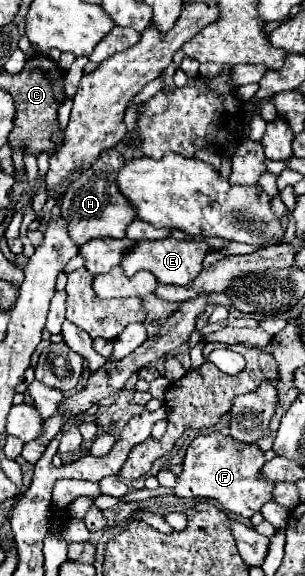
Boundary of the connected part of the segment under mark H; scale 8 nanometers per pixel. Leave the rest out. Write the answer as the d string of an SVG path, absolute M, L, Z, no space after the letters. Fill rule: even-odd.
M102 151L102 155L96 159L96 163L82 171L82 177L76 177L70 181L66 193L60 201L60 215L64 217L68 225L68 235L74 241L74 245L88 243L90 239L124 239L126 227L136 219L134 211L130 211L130 205L126 199L122 199L122 193L118 191L114 179L118 169L122 167L124 157L116 151Z

